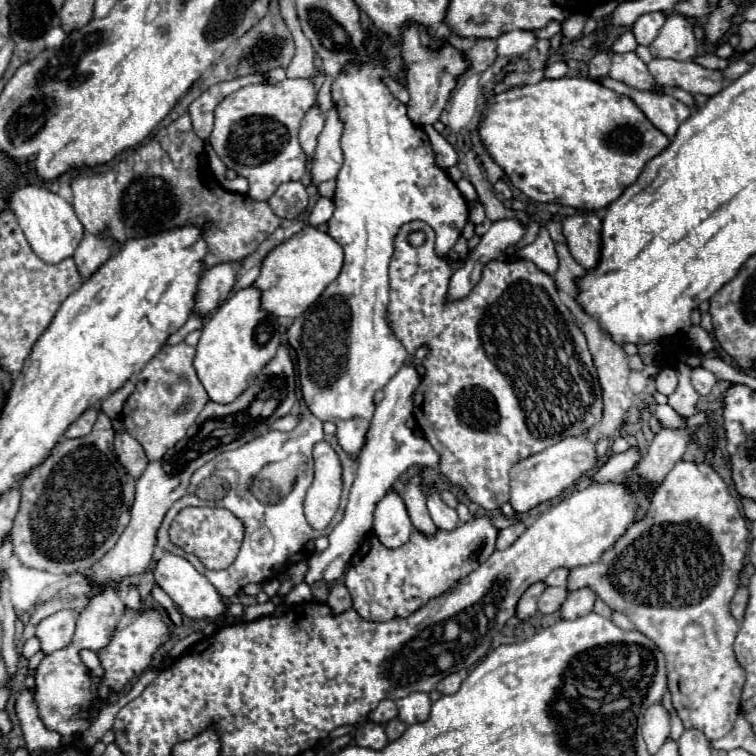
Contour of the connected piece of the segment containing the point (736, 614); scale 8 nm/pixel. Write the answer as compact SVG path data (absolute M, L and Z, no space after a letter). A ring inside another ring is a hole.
M739 586L739 590L735 592L733 600L731 600L731 614L737 622L743 620L743 612L745 612L745 606L747 606L747 598L749 598L749 592L745 586Z

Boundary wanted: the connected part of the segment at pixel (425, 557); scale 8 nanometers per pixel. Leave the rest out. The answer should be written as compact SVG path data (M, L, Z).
M477 516L457 526L453 532L439 530L433 536L421 536L421 532L413 530L413 536L401 548L385 548L375 534L369 536L365 546L353 556L353 568L345 574L345 586L353 596L353 608L361 618L373 622L409 616L429 598L447 592L457 580L477 570L495 552L497 534L499 530L489 516Z

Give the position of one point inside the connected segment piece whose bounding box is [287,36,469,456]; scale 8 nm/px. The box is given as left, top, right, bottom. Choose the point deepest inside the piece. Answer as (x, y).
(346, 352)

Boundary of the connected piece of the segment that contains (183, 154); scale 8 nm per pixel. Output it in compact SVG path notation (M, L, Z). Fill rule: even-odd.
M189 114L179 116L167 128L155 132L149 142L133 150L125 160L105 174L81 174L73 180L73 208L87 232L109 228L117 248L129 238L153 236L193 224L205 228L207 254L203 270L221 262L241 262L253 254L281 224L267 202L255 202L247 194L225 190L211 174L203 140L193 132Z

